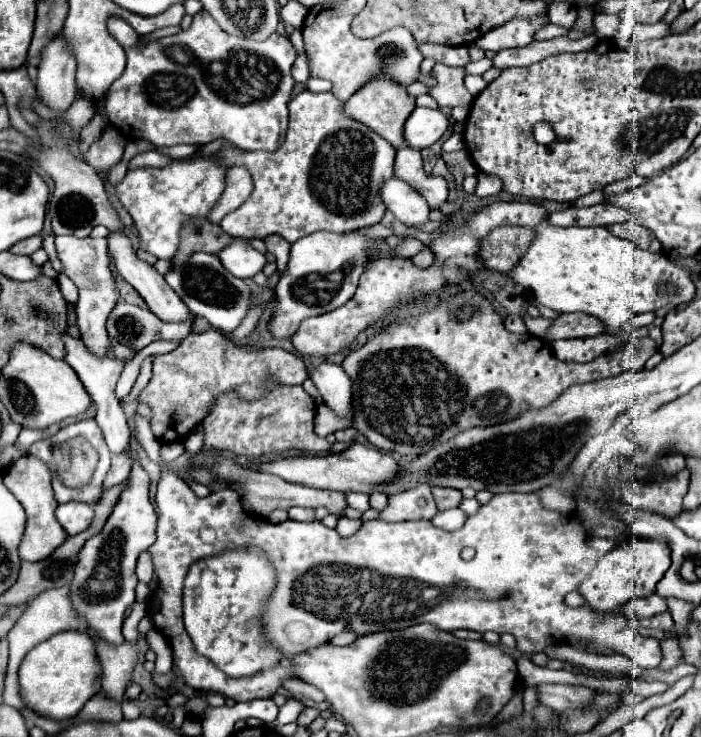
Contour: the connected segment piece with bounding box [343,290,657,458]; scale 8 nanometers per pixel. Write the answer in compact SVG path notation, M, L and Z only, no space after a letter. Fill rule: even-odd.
M465 290L459 296L441 302L433 312L385 328L363 348L351 352L343 360L343 370L353 380L353 412L357 432L363 434L379 450L395 450L405 458L417 458L419 454L431 450L435 442L449 442L451 438L455 438L455 434L461 434L471 426L509 422L511 418L523 414L523 410L549 406L569 386L603 380L627 370L639 370L655 352L657 344L651 338L641 338L631 340L619 350L601 354L591 362L561 362L553 356L551 346L541 338L531 334L507 332L503 328L501 316L493 310L487 298L477 292ZM465 306L473 308L473 314L469 320L459 320L457 312Z

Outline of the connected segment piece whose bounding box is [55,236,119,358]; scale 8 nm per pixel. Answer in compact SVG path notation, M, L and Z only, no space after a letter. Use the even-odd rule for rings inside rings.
M57 236L55 238L57 254L63 264L63 274L79 286L77 302L77 324L81 330L81 340L91 354L97 358L107 358L109 354L109 336L105 330L107 314L119 300L119 288L109 268L107 240L105 238L77 238L77 236Z

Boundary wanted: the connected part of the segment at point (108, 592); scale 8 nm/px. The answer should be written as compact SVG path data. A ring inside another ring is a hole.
M133 458L127 486L121 490L103 530L85 542L75 566L75 578L71 582L71 600L75 610L87 620L95 636L105 638L111 644L123 642L123 614L135 602L137 556L155 542L157 512L149 498L149 486L149 474L139 460Z

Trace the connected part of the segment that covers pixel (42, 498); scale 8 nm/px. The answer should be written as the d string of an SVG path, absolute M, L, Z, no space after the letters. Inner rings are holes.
M23 456L19 462L9 466L1 478L3 478L3 484L9 488L9 492L21 502L21 506L25 508L25 514L27 514L27 528L25 528L25 536L19 546L19 556L29 562L39 562L39 560L47 558L67 538L67 532L55 518L57 500L55 500L53 488L51 488L51 470L45 466L45 462L41 462L33 456Z

